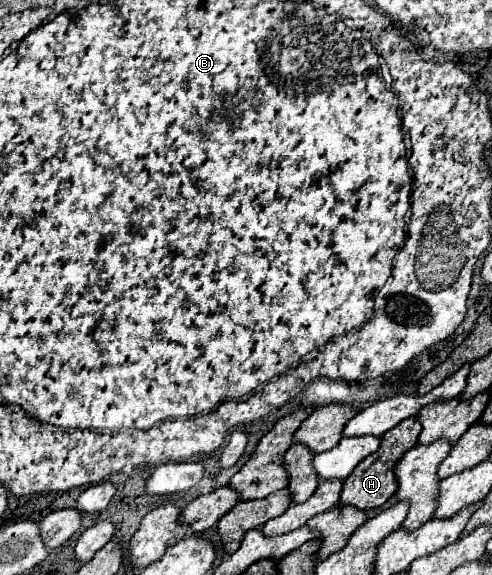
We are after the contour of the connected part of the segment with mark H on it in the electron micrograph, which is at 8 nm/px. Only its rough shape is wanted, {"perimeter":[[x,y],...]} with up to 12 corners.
{"perimeter":[[404,420],[344,480],[338,506],[370,510],[396,492],[394,464],[416,446]]}

